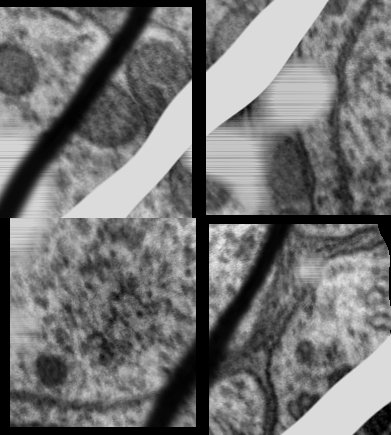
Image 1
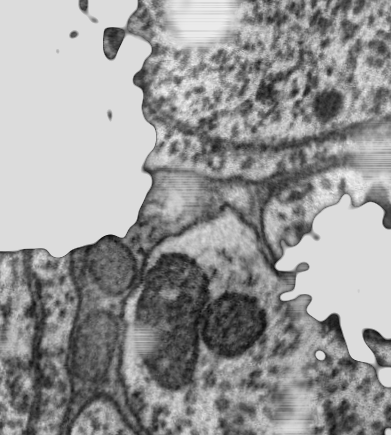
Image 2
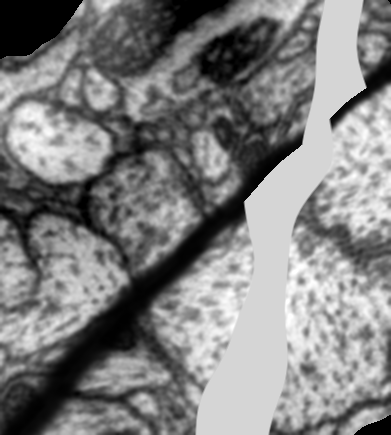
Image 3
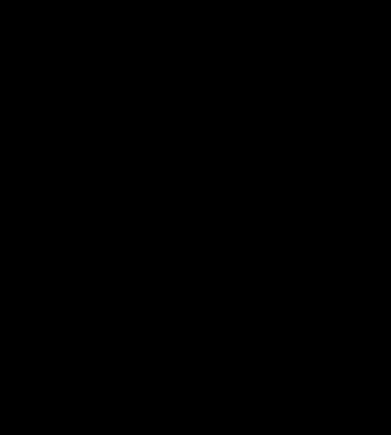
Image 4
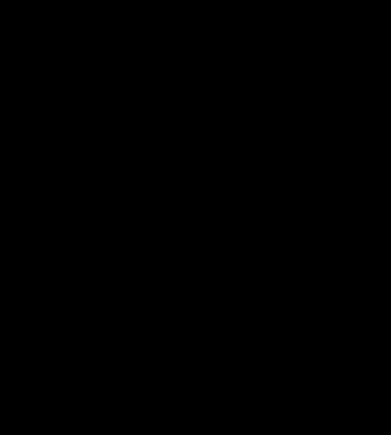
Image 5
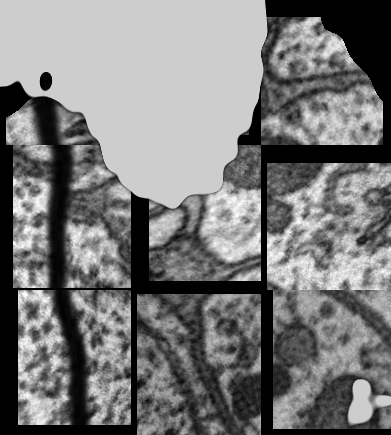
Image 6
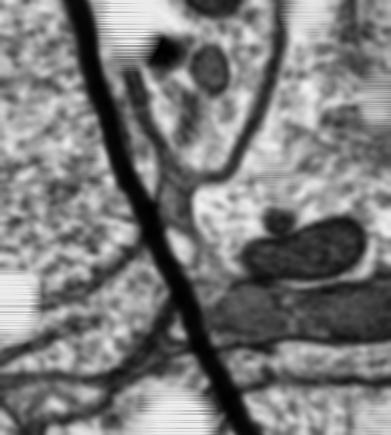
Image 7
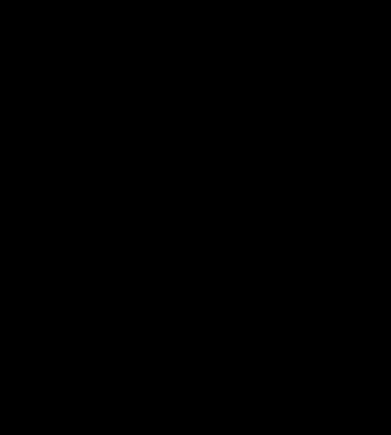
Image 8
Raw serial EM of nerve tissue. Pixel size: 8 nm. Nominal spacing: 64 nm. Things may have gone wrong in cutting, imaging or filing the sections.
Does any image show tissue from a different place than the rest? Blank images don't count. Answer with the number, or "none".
3

